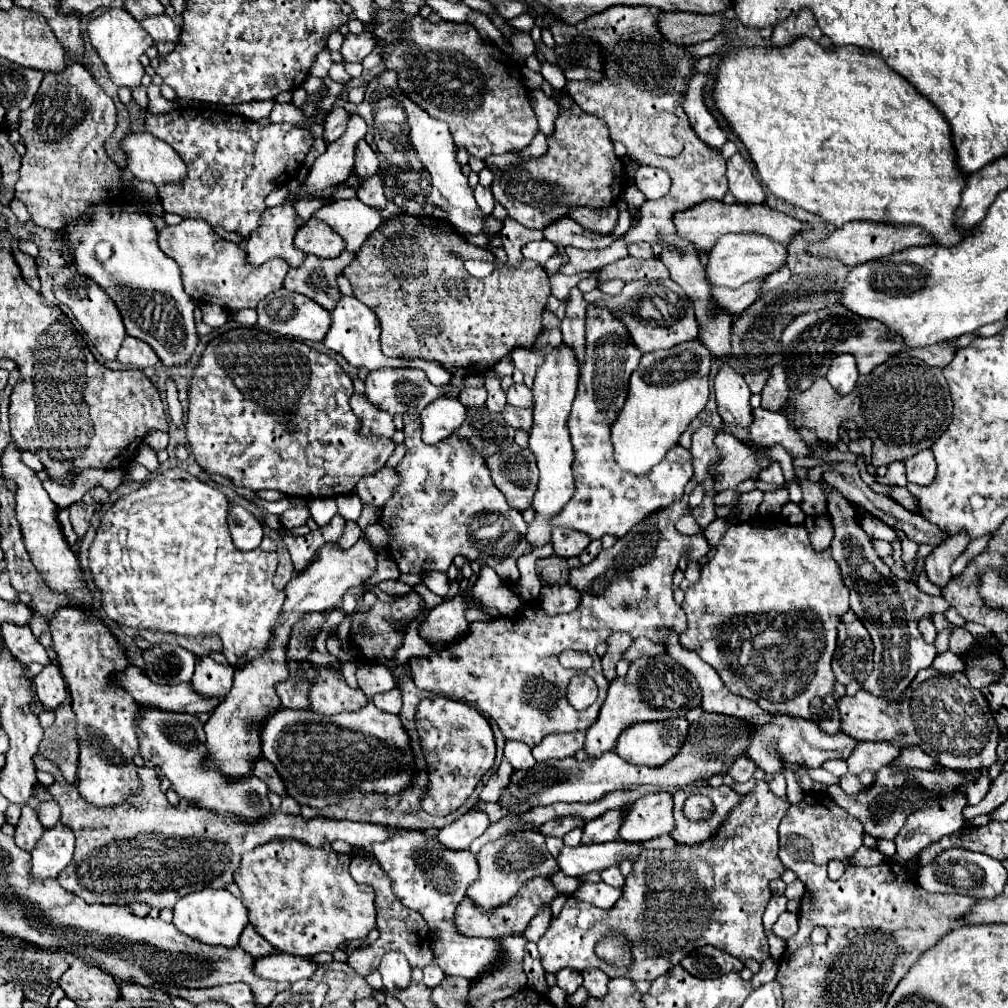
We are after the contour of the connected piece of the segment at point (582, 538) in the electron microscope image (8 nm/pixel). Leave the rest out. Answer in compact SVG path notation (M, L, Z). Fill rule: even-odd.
M553 528L553 548L555 554L561 558L579 556L587 546L591 538L583 532L573 532L569 528Z

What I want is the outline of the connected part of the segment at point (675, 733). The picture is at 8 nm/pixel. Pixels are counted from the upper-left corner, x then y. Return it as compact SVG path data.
M685 718L657 724L633 724L633 728L625 730L621 740L617 740L615 752L631 764L661 766L681 750L687 728L689 722Z

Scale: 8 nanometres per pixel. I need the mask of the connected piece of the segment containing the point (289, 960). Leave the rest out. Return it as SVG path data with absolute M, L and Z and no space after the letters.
M273 954L255 960L255 974L275 982L297 982L301 978L311 978L317 968L317 962L293 954Z

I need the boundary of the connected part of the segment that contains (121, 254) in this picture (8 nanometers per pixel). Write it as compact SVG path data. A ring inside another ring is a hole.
M101 204L89 208L85 216L67 224L65 232L67 238L61 242L73 248L71 258L75 258L77 270L95 282L101 282L117 302L127 334L147 342L163 366L185 366L199 344L193 320L197 302L183 290L175 260L161 252L157 244L157 228L149 214L143 214L133 206L111 208L111 204Z

